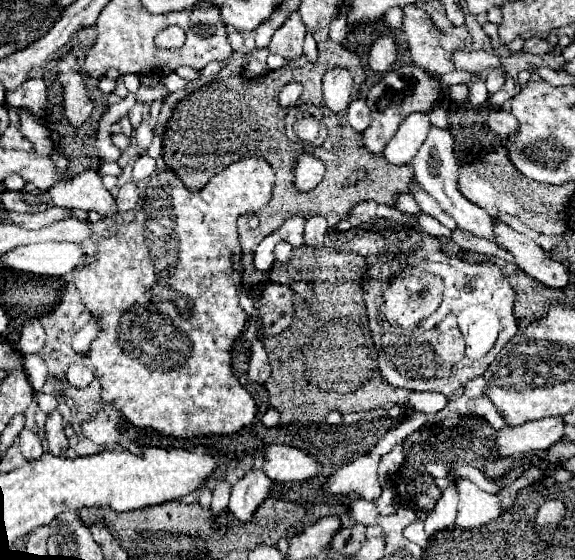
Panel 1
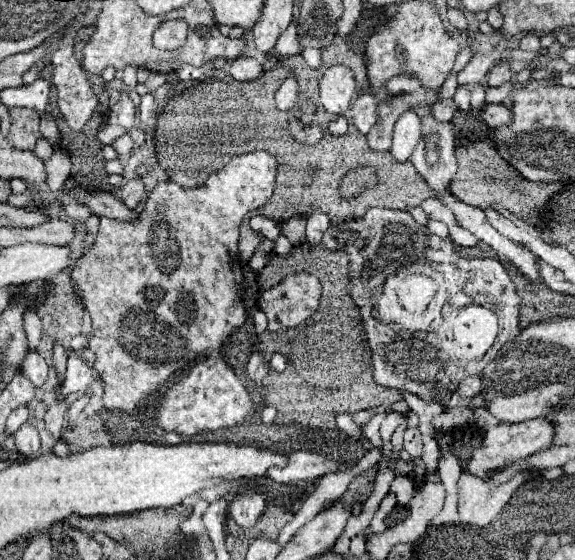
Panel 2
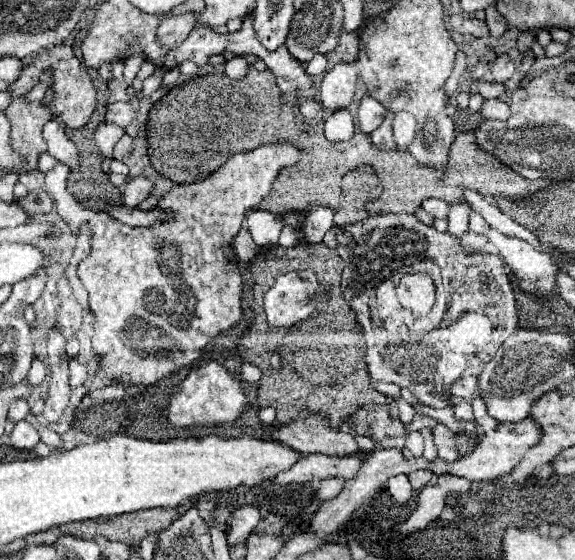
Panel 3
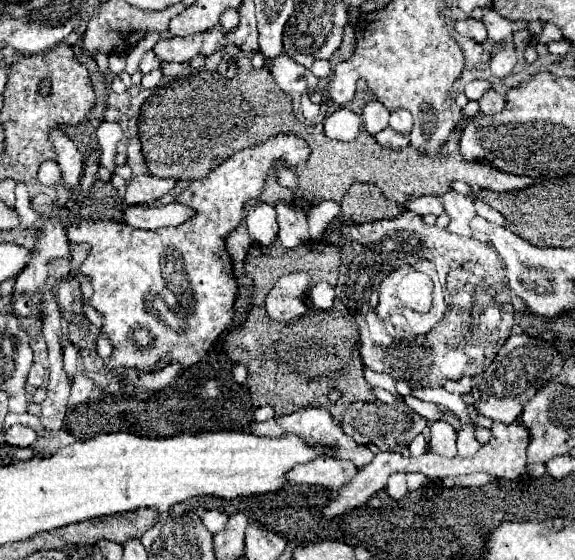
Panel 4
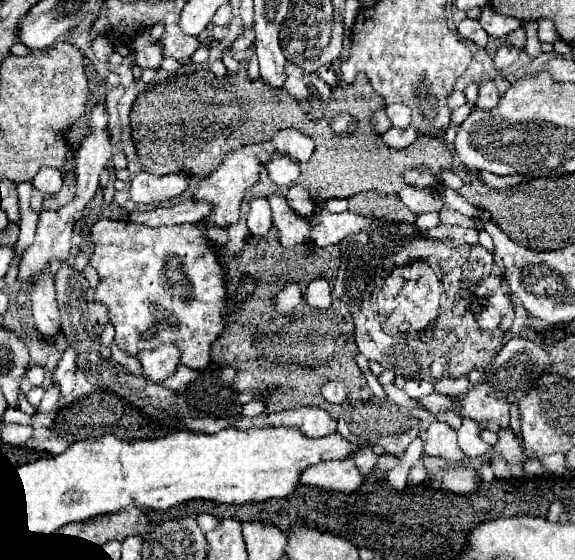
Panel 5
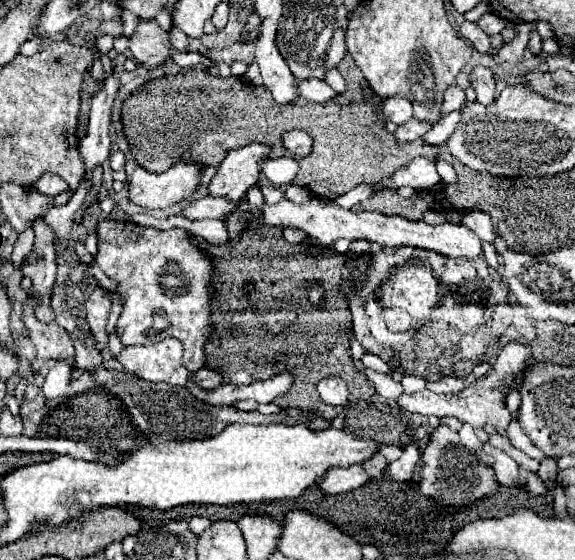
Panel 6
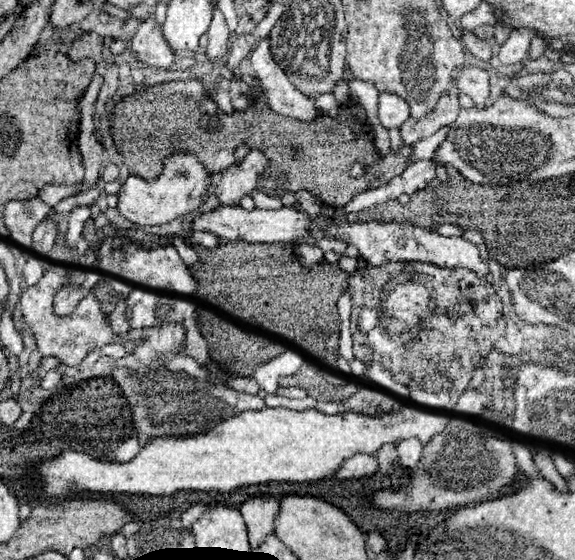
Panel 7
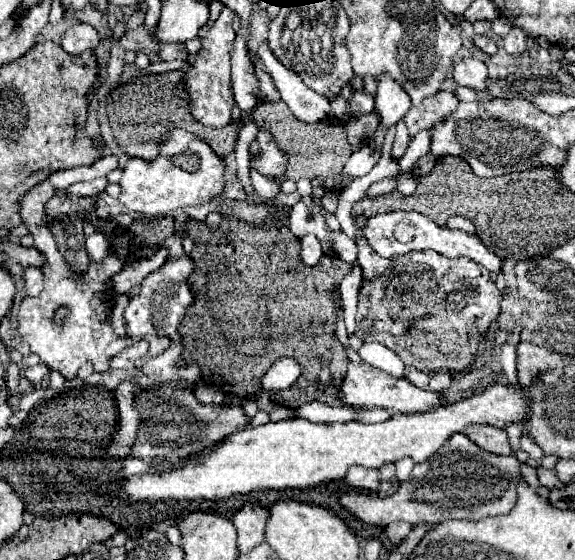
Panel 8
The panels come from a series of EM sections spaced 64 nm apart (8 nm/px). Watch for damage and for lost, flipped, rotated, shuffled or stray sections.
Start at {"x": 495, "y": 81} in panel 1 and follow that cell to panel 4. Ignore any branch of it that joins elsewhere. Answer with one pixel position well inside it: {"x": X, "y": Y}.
{"x": 503, "y": 64}

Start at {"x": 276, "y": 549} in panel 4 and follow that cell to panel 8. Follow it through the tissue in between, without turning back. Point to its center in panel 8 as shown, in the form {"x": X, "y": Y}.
{"x": 251, "y": 520}

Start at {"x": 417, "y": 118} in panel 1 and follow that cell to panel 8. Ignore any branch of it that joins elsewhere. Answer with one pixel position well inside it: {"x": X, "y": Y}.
{"x": 392, "y": 101}

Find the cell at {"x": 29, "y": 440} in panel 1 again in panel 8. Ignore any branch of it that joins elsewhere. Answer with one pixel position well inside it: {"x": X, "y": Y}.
{"x": 2, "y": 416}

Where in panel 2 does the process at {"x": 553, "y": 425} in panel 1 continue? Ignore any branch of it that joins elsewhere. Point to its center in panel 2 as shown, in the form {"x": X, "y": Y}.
{"x": 504, "y": 444}

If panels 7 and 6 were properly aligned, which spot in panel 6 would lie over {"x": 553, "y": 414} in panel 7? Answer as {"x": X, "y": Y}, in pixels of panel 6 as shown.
{"x": 559, "y": 397}

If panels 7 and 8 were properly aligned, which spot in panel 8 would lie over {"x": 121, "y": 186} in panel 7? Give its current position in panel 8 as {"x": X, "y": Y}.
{"x": 125, "y": 174}

